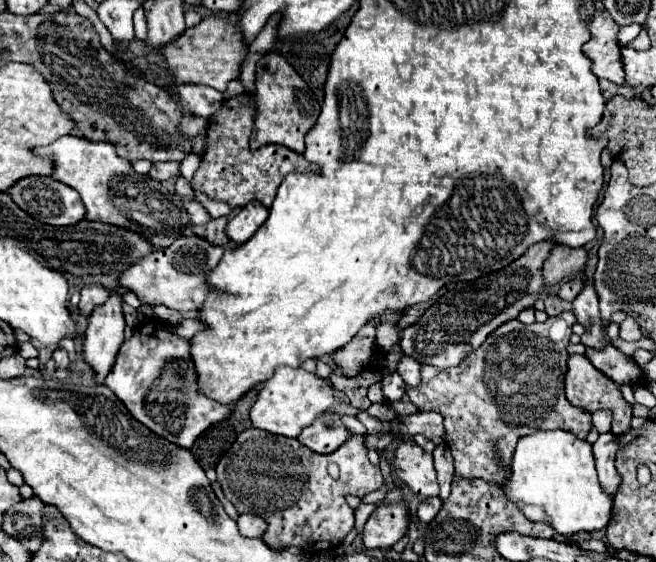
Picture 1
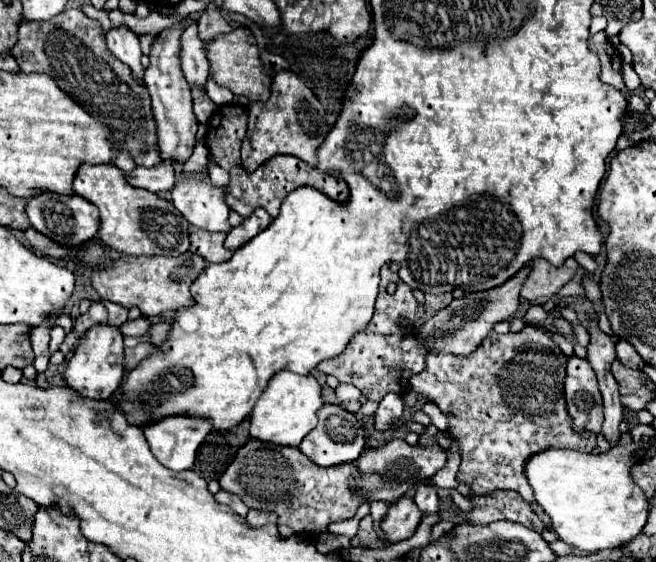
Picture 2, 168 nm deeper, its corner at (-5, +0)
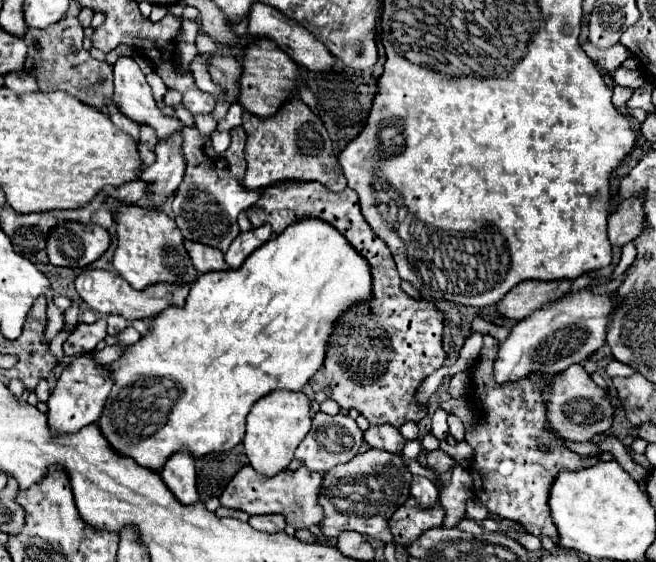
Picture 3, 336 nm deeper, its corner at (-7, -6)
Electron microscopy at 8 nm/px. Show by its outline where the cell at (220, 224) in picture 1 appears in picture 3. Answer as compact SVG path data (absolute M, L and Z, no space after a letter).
M185 240L185 248L187 248L187 252L189 252L191 260L193 260L193 266L201 274L229 268L229 264L225 262L223 254L219 250L215 250L215 248L207 248L205 244L191 242L191 240Z

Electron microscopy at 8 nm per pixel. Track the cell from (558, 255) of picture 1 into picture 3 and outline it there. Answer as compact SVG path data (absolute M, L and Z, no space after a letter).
M525 280L517 284L511 292L503 296L503 300L497 304L499 312L513 320L523 320L541 306L555 302L563 298L571 290L571 280Z

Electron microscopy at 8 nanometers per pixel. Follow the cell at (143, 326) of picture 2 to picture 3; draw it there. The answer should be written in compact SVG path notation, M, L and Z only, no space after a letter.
M113 344L113 346L105 346L101 350L95 350L95 358L99 364L109 364L119 360L119 356L125 352L125 344Z

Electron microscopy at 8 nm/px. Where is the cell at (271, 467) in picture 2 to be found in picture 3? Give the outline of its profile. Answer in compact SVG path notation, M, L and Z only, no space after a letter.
M249 464L243 466L233 478L231 484L221 494L221 506L225 508L237 508L247 514L283 514L287 518L287 524L293 528L311 528L321 524L323 520L323 508L319 504L319 492L323 486L323 474L309 472L307 468L297 468L295 472L283 470L277 476L265 478L259 476Z

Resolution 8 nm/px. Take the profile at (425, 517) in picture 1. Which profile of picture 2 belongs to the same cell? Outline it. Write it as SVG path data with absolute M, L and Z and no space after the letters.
M419 484L417 490L415 490L415 496L413 496L415 504L419 506L421 512L425 514L433 514L439 510L439 496L437 496L437 490L429 484Z

